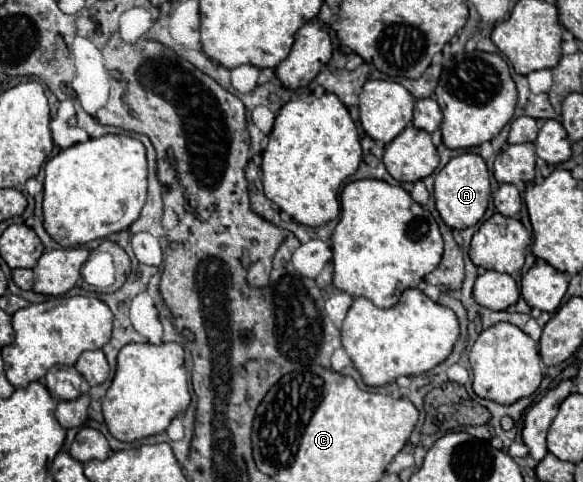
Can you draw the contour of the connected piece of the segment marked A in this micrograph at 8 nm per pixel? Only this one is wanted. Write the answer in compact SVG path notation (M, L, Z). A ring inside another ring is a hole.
M463 152L449 160L445 168L439 170L435 176L435 206L441 216L441 220L451 230L465 230L469 226L475 226L489 204L489 172L479 154Z

